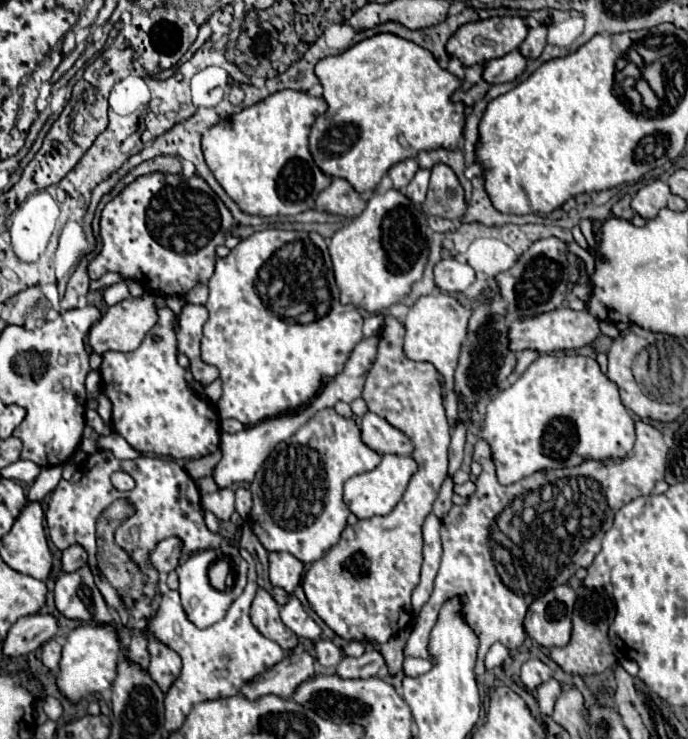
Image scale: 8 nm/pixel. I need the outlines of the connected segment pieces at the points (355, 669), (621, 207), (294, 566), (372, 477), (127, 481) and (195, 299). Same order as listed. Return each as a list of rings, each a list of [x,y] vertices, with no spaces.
[[[366,648],[358,658],[342,658],[338,666],[338,676],[342,678],[372,678],[384,664],[384,656],[376,648]]]
[[[622,196],[614,206],[612,206],[612,214],[618,216],[618,218],[624,218],[624,220],[632,220],[634,216],[634,210],[630,208],[630,196]]]
[[[270,552],[270,582],[274,586],[284,588],[288,594],[300,584],[302,578],[302,562],[288,552]]]
[[[386,454],[382,456],[382,462],[372,470],[372,472],[364,472],[358,476],[352,476],[346,484],[344,484],[344,502],[350,508],[350,512],[356,518],[372,518],[372,516],[386,516],[392,512],[392,508],[398,504],[398,500],[402,498],[412,474],[416,472],[416,462],[410,456],[394,456],[394,454]]]
[[[114,472],[114,474],[112,474],[112,484],[114,484],[118,490],[132,490],[132,488],[134,488],[134,480],[132,480],[132,476],[128,476],[126,472]]]
[[[198,284],[185,295],[186,301],[191,304],[202,304],[208,300],[208,287],[205,284]]]

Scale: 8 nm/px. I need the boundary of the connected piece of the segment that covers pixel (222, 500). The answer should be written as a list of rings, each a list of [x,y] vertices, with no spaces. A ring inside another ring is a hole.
[[[218,490],[214,494],[208,494],[202,500],[204,510],[210,510],[218,520],[230,520],[230,514],[234,512],[234,490]]]

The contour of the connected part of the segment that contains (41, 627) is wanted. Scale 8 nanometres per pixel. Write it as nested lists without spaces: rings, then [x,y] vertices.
[[[30,614],[20,618],[4,642],[4,656],[24,656],[48,642],[58,630],[58,618],[52,614]]]

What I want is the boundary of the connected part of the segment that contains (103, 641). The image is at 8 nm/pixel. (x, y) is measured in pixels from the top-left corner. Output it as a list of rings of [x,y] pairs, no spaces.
[[[80,624],[68,634],[62,648],[62,662],[58,674],[60,692],[72,702],[78,702],[86,694],[110,688],[116,678],[116,664],[120,654],[122,654],[122,642],[112,624],[92,624],[92,626]]]

